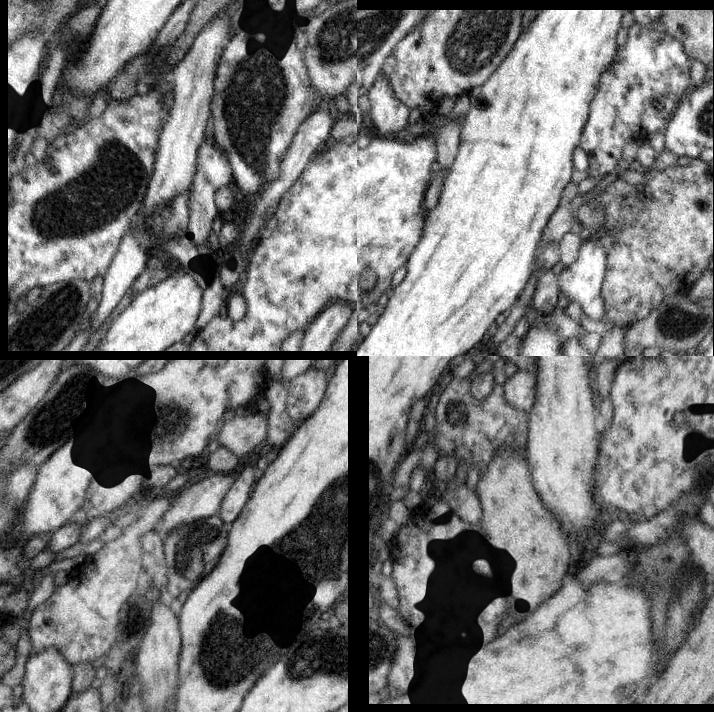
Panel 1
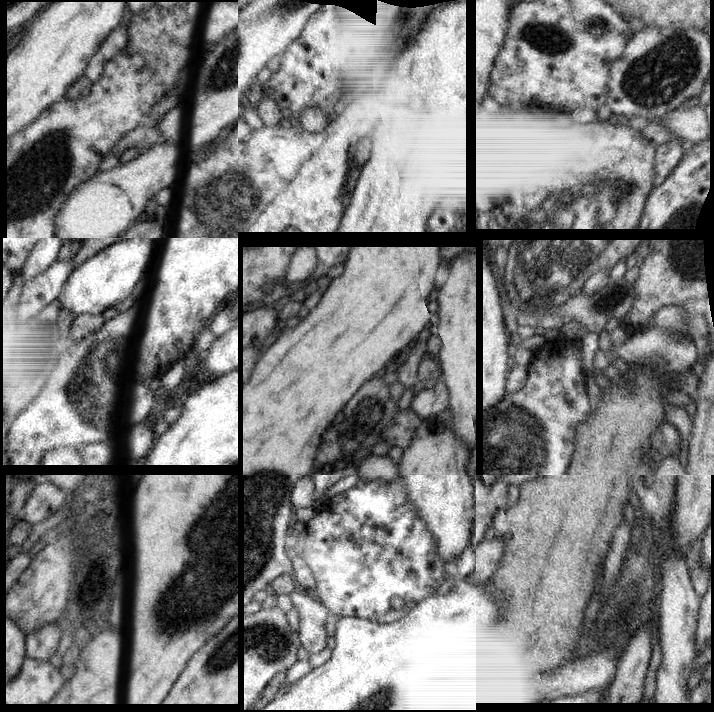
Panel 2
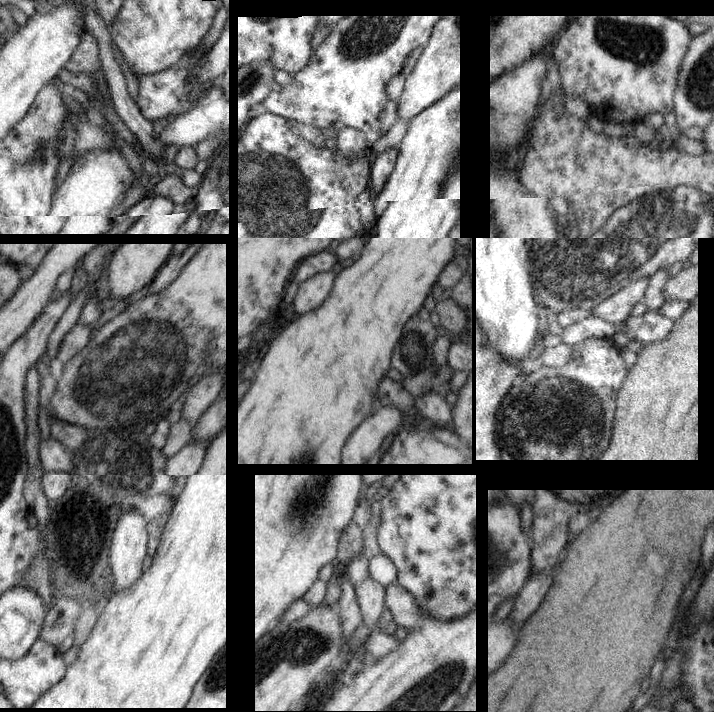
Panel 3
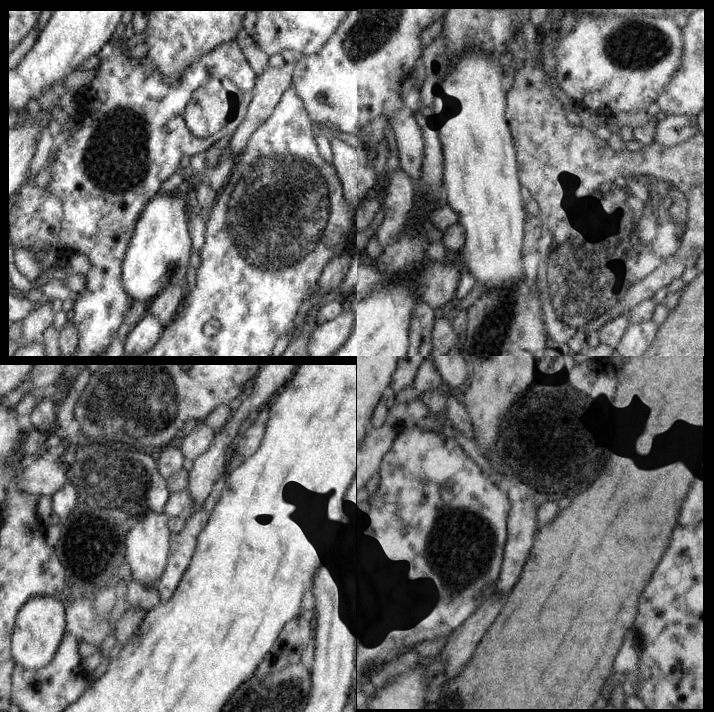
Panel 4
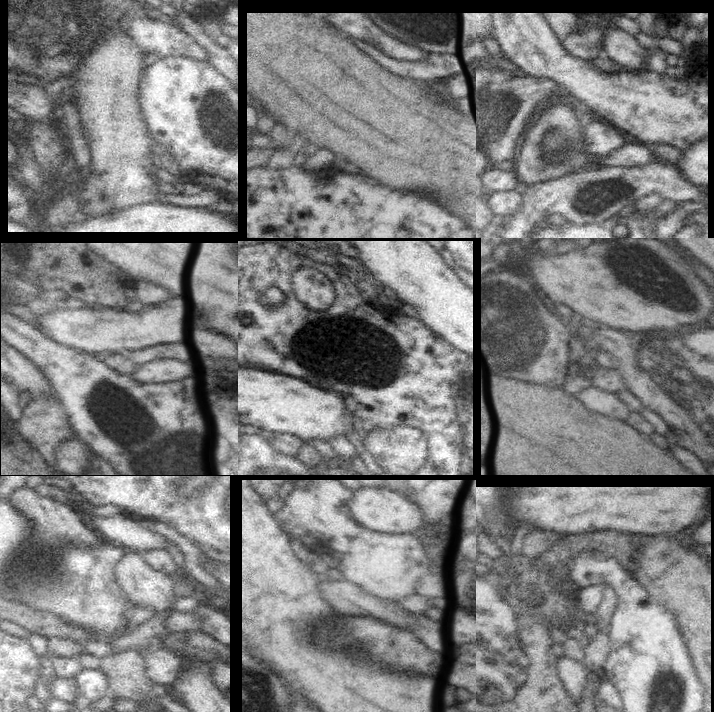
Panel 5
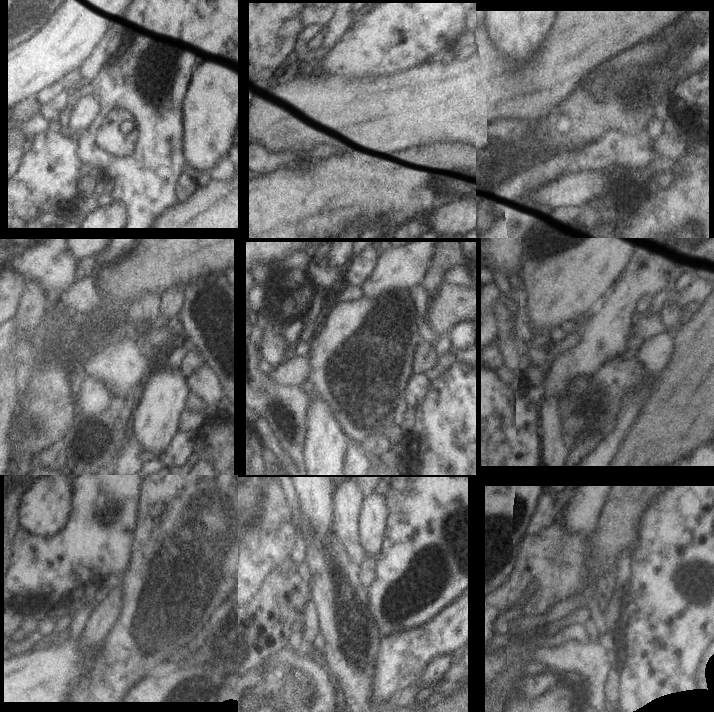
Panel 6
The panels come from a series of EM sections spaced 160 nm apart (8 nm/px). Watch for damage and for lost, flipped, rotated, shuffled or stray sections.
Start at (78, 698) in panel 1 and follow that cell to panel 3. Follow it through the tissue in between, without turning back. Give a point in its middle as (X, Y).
(25, 681)

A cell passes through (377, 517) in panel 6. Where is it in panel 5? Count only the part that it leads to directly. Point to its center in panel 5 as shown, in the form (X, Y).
(166, 371)

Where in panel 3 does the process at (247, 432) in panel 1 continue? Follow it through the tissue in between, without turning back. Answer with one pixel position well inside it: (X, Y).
(203, 395)

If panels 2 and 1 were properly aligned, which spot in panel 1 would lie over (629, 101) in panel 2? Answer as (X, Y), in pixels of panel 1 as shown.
(702, 139)

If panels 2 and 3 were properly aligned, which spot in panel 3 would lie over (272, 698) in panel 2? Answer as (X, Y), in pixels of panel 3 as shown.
(330, 680)

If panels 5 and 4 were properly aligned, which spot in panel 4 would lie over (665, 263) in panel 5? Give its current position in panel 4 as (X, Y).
(491, 286)

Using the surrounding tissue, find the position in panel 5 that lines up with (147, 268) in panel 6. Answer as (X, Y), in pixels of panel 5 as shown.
(612, 131)

